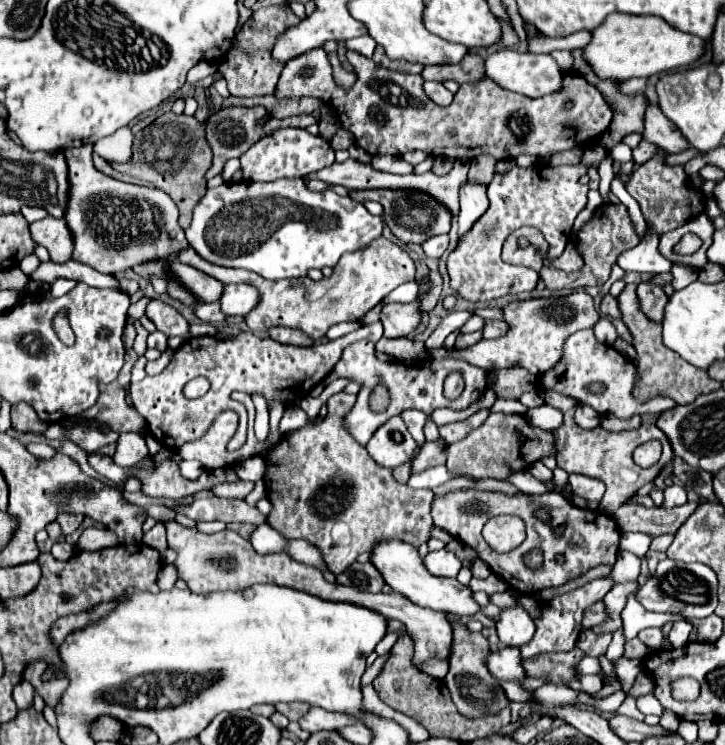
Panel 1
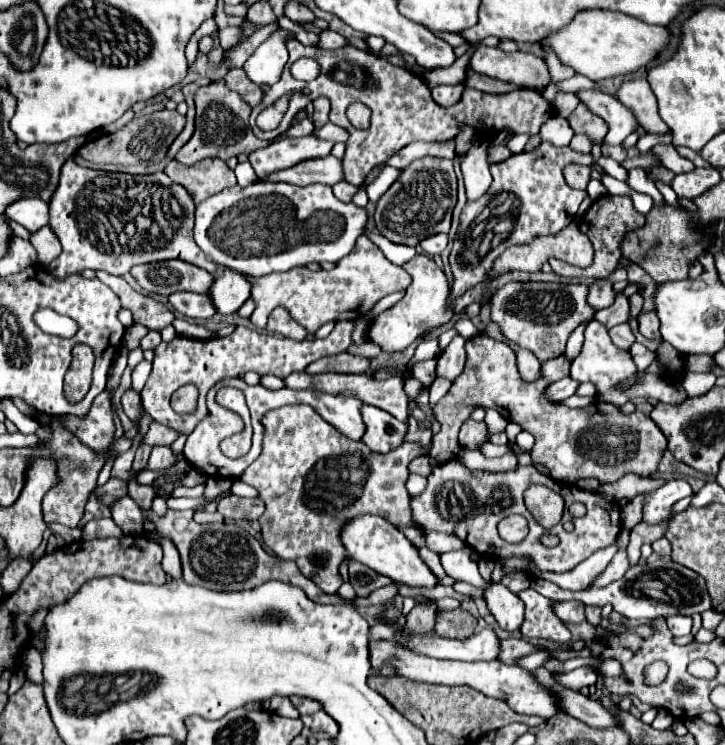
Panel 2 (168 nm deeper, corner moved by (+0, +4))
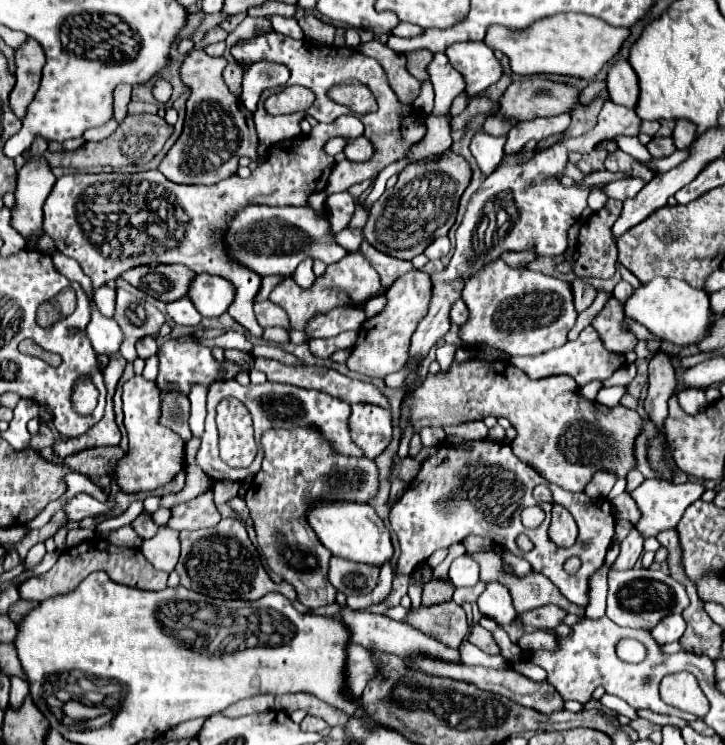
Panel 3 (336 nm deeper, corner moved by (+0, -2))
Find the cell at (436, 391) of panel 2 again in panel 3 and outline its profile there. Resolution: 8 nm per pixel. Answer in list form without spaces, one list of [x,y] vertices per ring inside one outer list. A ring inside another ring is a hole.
[[[444,345],[436,349],[436,360],[440,364],[442,372],[448,372],[453,362],[454,352],[458,347],[457,345]]]

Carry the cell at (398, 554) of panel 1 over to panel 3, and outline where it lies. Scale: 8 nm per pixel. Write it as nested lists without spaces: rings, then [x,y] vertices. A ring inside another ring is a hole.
[[[318,502],[308,514],[308,522],[318,534],[320,542],[334,554],[358,564],[384,566],[394,556],[390,532],[376,516],[370,504],[344,504],[344,502]]]

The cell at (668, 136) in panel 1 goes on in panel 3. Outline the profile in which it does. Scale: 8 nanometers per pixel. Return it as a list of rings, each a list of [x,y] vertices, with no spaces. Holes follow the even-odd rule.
[[[618,60],[610,72],[608,72],[608,94],[610,100],[634,110],[638,106],[638,96],[640,96],[640,86],[638,86],[638,76],[632,70],[632,66],[626,60]]]

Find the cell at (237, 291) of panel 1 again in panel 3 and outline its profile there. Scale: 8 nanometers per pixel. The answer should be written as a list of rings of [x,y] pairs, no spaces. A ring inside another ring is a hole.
[[[198,274],[190,286],[188,298],[206,318],[218,318],[228,312],[236,298],[236,288],[230,280],[210,274]]]

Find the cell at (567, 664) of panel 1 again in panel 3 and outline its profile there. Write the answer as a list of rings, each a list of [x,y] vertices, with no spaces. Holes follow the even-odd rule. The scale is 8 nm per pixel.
[[[474,626],[472,634],[470,634],[470,642],[476,644],[480,650],[484,650],[486,654],[500,654],[500,646],[494,642],[492,634],[488,630],[484,630],[482,626]]]

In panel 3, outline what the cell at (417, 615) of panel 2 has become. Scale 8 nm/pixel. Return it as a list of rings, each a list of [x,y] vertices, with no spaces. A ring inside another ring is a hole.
[[[430,580],[422,594],[422,606],[436,606],[442,602],[450,602],[452,594],[454,594],[454,586],[450,582]]]

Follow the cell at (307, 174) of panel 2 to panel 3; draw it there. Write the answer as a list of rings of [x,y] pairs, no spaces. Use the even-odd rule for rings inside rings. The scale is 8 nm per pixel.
[[[352,114],[342,116],[342,118],[338,118],[338,120],[332,122],[332,124],[316,124],[316,126],[312,128],[312,132],[310,132],[310,138],[300,138],[300,136],[298,136],[296,140],[286,140],[286,142],[282,142],[282,144],[274,144],[274,148],[268,150],[268,162],[262,164],[262,166],[258,166],[258,168],[252,172],[250,178],[242,180],[240,176],[234,176],[234,178],[230,176],[230,178],[226,178],[226,180],[222,180],[222,182],[218,182],[218,184],[212,184],[212,186],[194,186],[194,184],[188,186],[188,184],[176,184],[176,182],[170,182],[166,176],[162,176],[158,170],[150,170],[150,172],[144,172],[144,174],[72,174],[72,176],[62,176],[62,178],[56,180],[56,184],[54,184],[52,192],[50,192],[50,196],[48,196],[46,202],[44,202],[44,232],[54,240],[54,244],[58,246],[58,252],[68,254],[68,258],[78,260],[82,272],[92,280],[94,288],[100,288],[100,286],[102,286],[106,280],[110,280],[110,278],[118,278],[118,276],[122,276],[122,274],[124,274],[126,270],[130,270],[130,268],[136,268],[136,266],[150,266],[152,262],[154,262],[154,264],[182,264],[182,266],[190,268],[190,270],[196,272],[196,274],[218,274],[218,276],[230,280],[230,282],[236,286],[234,308],[230,308],[228,314],[230,314],[238,324],[242,324],[242,326],[244,326],[252,336],[262,338],[262,326],[258,326],[258,320],[256,320],[254,310],[252,310],[252,304],[254,304],[252,300],[254,300],[254,296],[256,296],[256,292],[258,292],[258,288],[260,288],[260,278],[258,278],[258,274],[254,274],[254,272],[250,272],[250,270],[246,270],[246,268],[242,268],[242,266],[230,262],[230,260],[224,256],[222,242],[220,242],[220,234],[224,232],[224,226],[226,226],[226,220],[224,220],[224,218],[230,216],[234,210],[246,206],[248,202],[266,202],[266,204],[270,204],[270,206],[288,206],[288,204],[292,204],[292,206],[300,206],[300,204],[306,204],[308,198],[310,198],[314,192],[322,192],[322,190],[326,188],[326,184],[328,184],[328,176],[330,176],[330,170],[334,168],[334,158],[322,154],[322,142],[326,142],[326,140],[332,138],[332,136],[360,136],[360,134],[362,134],[362,124],[360,124],[360,122],[356,120],[356,116],[352,116]],[[162,184],[164,184],[164,190],[162,190]],[[158,186],[160,186],[160,190],[158,190]],[[132,192],[160,192],[160,198],[164,198],[164,202],[170,202],[170,196],[172,196],[174,202],[176,202],[176,206],[180,204],[178,208],[182,210],[184,218],[188,218],[188,220],[186,220],[186,228],[184,228],[184,234],[180,236],[180,240],[178,240],[178,244],[170,244],[170,230],[172,230],[172,228],[168,226],[168,216],[166,216],[166,212],[160,212],[160,218],[158,218],[158,224],[160,224],[160,236],[154,236],[154,234],[150,234],[150,236],[138,236],[138,234],[136,234],[136,232],[148,232],[148,214],[144,212],[142,204],[134,204],[134,202],[132,202],[132,198],[136,198]],[[142,212],[144,212],[144,214],[142,214]],[[124,230],[132,230],[132,232],[128,232],[128,234],[136,234],[136,236],[122,236]],[[238,306],[240,306],[240,308],[238,308]]]

